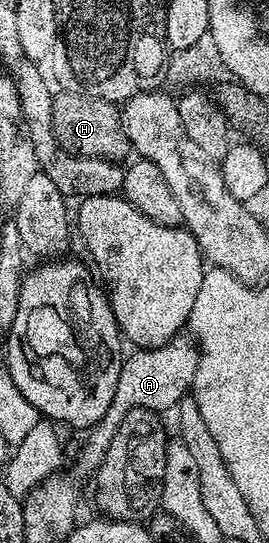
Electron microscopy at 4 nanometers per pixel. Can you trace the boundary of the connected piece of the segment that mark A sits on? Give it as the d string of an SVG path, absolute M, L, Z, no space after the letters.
M187 333L176 334L166 344L153 350L139 348L120 363L118 388L114 388L114 400L110 400L110 408L106 408L106 416L98 420L96 426L87 431L88 443L80 450L80 463L76 470L80 474L95 471L106 456L106 448L110 448L110 440L114 440L114 432L118 432L118 424L126 420L126 412L134 412L134 408L146 408L157 412L176 408L180 401L192 389L194 372L198 370L200 348Z

